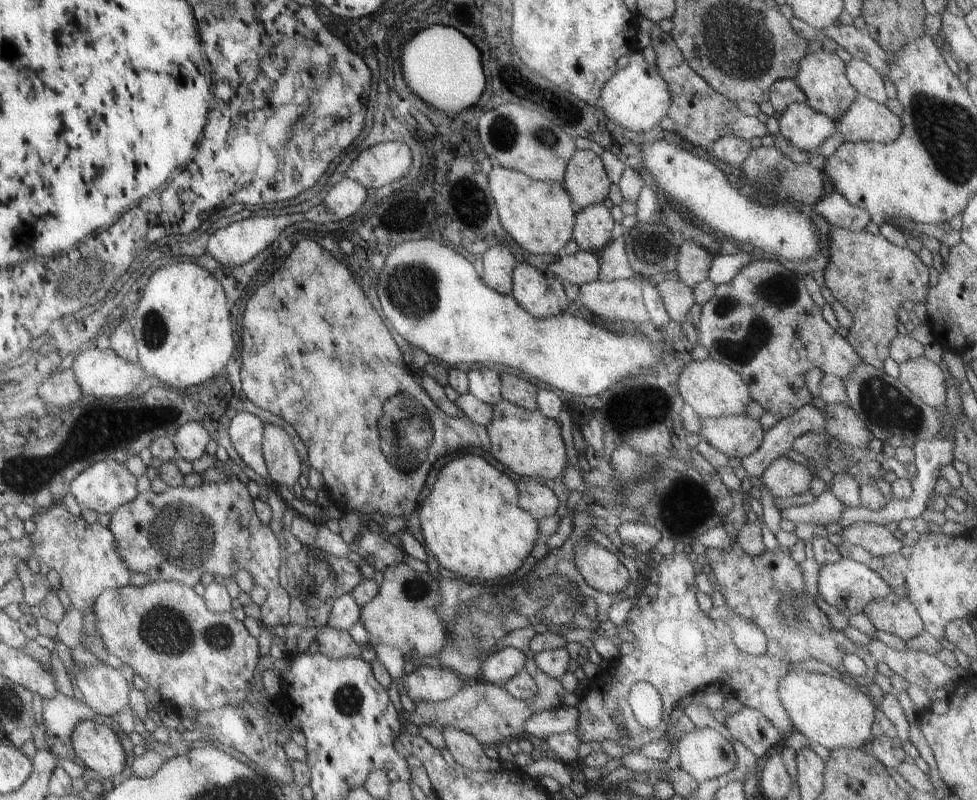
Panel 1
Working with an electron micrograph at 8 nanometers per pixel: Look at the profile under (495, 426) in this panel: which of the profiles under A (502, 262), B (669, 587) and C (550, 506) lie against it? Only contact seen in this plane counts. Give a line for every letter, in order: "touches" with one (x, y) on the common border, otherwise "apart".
A: apart
B: apart
C: touches (532, 478)

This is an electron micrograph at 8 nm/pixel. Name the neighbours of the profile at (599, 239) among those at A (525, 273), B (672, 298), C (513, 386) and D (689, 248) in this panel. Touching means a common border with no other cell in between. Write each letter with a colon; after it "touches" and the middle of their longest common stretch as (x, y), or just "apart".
A: apart
B: apart
C: apart
D: apart

